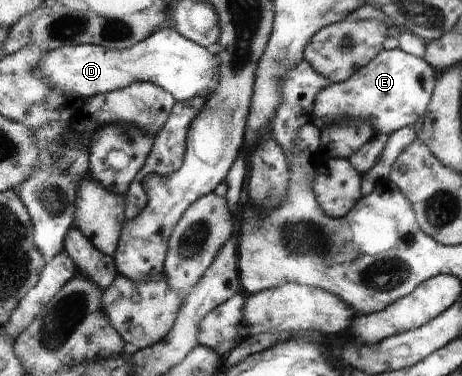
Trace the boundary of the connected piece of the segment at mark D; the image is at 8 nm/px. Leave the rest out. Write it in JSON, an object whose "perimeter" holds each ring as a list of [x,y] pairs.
{"perimeter":[[[167,25],[148,39],[127,49],[105,49],[98,45],[66,45],[45,56],[42,74],[65,91],[76,93],[85,100],[94,95],[125,89],[129,84],[151,82],[173,93],[177,101],[190,100],[202,91],[212,92],[220,80],[220,60],[203,47]]]}

